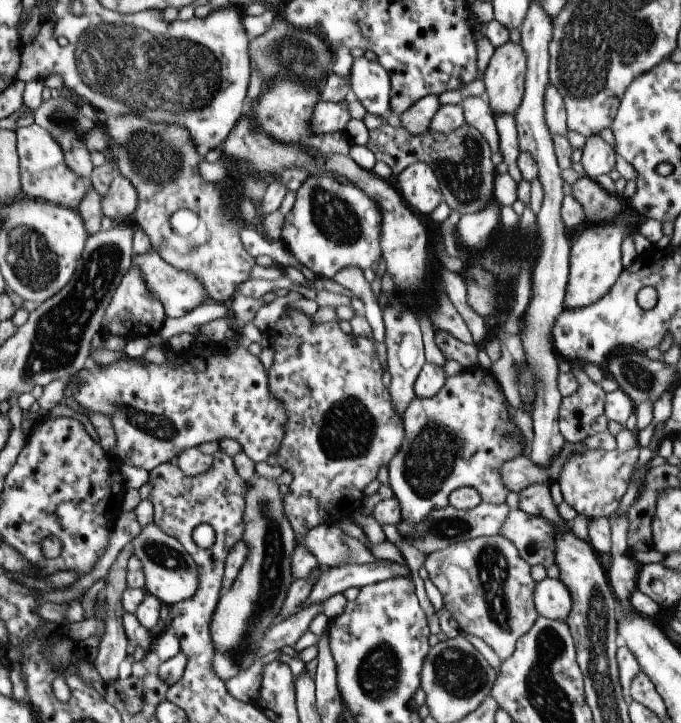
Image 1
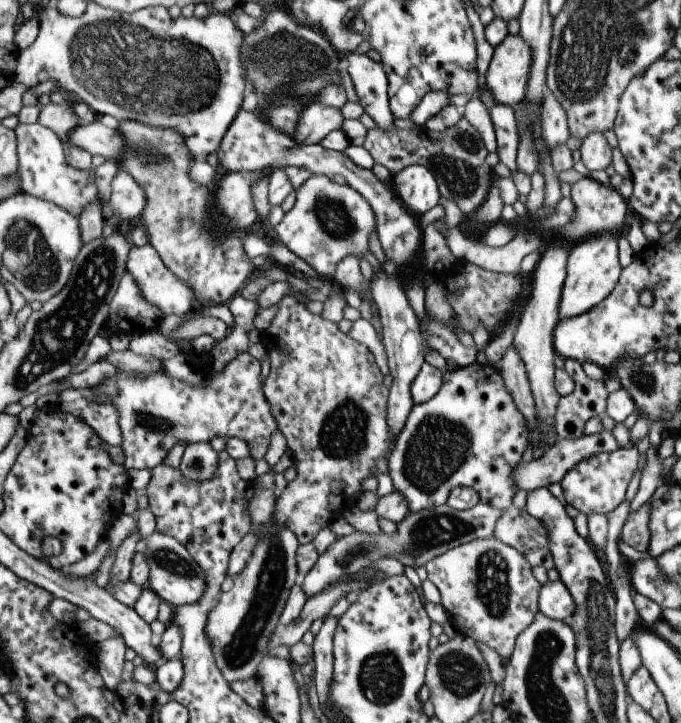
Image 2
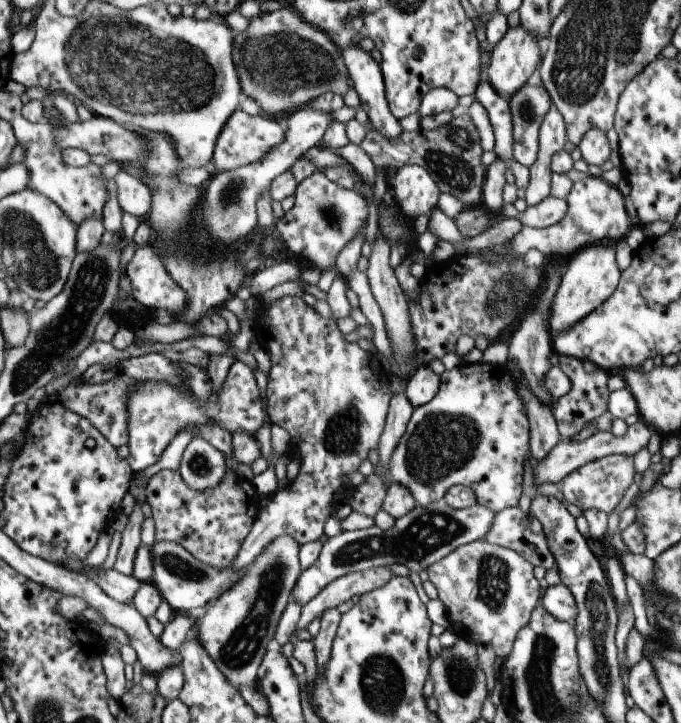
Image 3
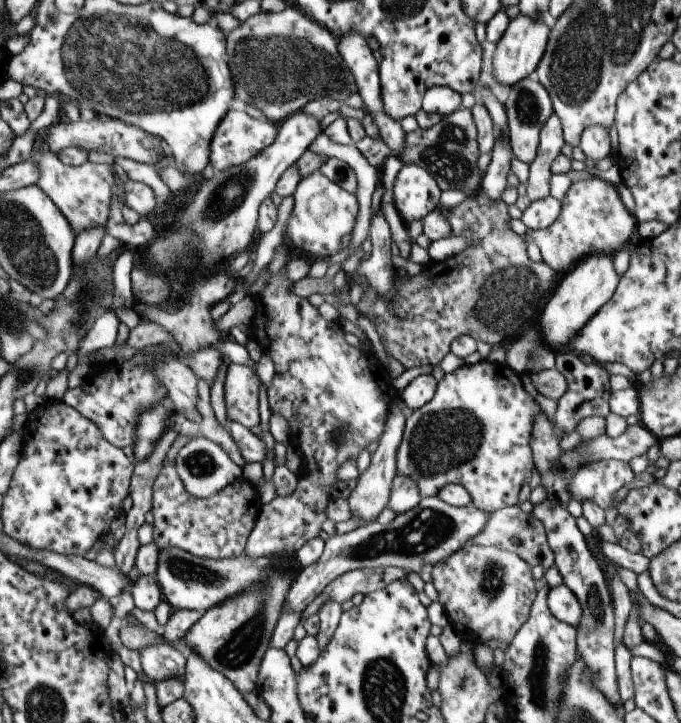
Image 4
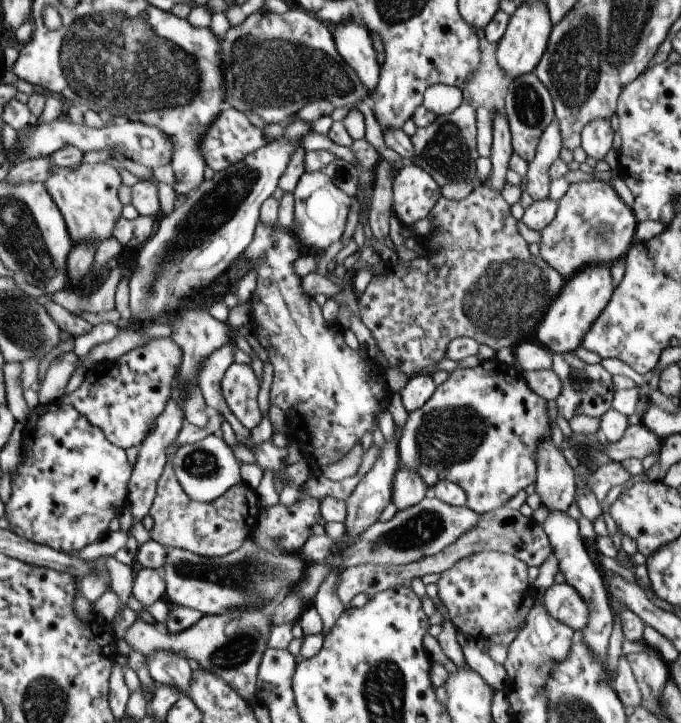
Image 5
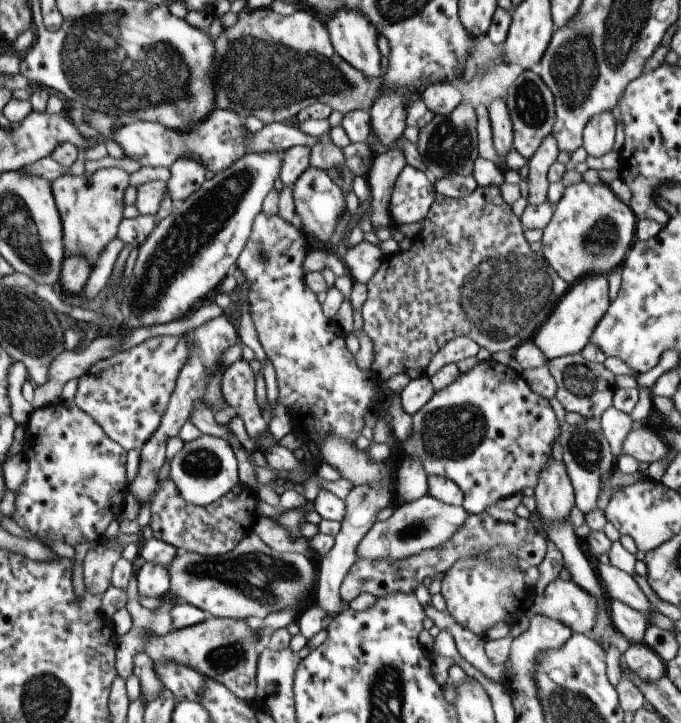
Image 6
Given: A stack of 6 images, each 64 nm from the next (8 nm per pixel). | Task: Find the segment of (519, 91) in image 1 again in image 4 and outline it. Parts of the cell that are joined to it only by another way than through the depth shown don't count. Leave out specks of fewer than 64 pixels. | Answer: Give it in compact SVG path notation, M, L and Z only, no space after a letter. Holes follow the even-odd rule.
M520 13L515 16L507 26L505 33L496 43L492 53L492 76L493 79L507 88L519 83L523 78L533 76L538 66L550 32L550 22L546 17L539 21L533 21Z

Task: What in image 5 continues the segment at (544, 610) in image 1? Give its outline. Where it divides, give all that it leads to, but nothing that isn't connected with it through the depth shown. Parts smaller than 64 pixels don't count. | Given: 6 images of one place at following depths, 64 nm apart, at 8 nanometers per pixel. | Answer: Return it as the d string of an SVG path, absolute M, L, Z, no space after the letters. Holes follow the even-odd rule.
M553 583L541 598L545 611L559 623L565 624L574 632L586 624L586 605L575 593L572 586Z

